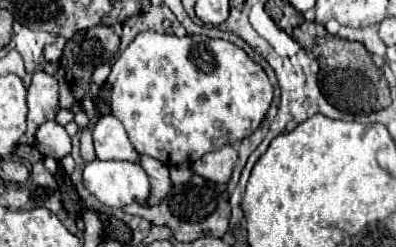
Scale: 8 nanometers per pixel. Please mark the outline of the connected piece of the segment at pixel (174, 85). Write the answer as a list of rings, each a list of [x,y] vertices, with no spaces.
[[[151,30],[139,34],[127,46],[127,50],[113,64],[107,82],[111,84],[113,116],[125,126],[133,148],[139,154],[161,160],[165,166],[183,162],[191,164],[199,160],[203,154],[225,142],[223,134],[229,142],[253,134],[265,118],[273,98],[273,86],[267,74],[239,46],[207,36],[177,38]]]

